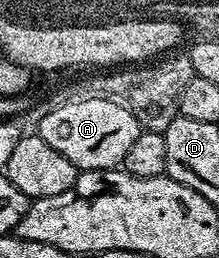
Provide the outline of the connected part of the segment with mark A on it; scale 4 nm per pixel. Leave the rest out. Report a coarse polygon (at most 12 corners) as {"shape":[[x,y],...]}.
{"shape":[[109,99],[48,110],[37,136],[80,171],[122,166],[141,132]]}

